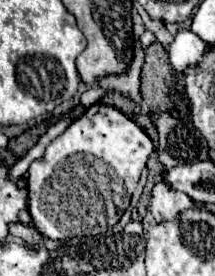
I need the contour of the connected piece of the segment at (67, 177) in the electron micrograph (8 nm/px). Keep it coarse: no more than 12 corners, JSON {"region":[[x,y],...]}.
{"region":[[91,105],[27,171],[47,239],[111,229],[151,139]]}

